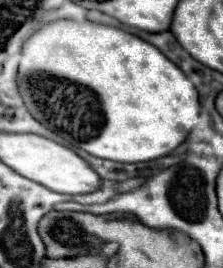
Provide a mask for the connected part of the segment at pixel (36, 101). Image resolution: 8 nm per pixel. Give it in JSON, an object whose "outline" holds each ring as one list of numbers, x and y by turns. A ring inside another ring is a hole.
{"outline":[[59,19,37,29,23,43,17,87,29,113,61,135,71,147,121,163,139,163,169,155,185,141,189,123,199,115,197,89,193,89,193,83,177,69,177,65,161,55,157,47,119,27,93,21]]}

